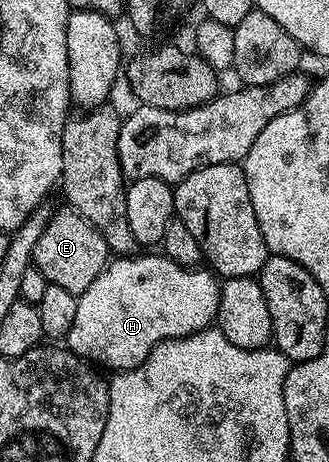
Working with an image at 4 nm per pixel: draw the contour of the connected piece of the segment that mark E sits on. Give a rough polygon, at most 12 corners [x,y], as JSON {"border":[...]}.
{"border":[[69,207],[51,216],[33,268],[75,295],[112,254]]}

